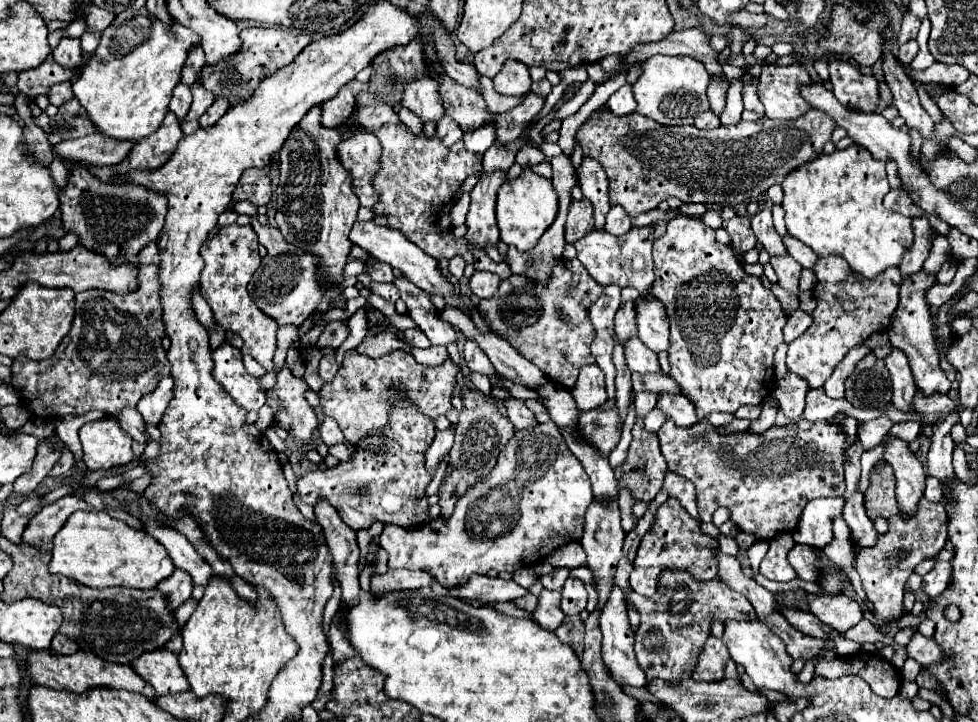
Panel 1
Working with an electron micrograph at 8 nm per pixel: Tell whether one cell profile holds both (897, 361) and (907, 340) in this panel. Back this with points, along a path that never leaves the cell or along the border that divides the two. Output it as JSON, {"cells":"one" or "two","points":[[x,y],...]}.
{"cells":"two","points":[[892,346],[897,347],[897,349],[902,349],[907,354],[909,365],[911,371],[913,372],[916,388]]}

